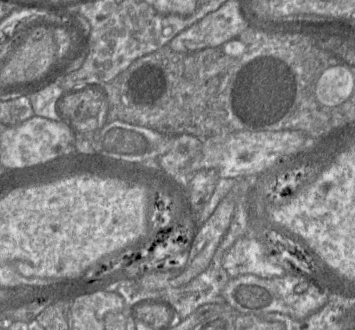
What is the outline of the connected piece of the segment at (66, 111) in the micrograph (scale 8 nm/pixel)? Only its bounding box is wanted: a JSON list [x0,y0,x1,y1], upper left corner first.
[58,86,105,133]

